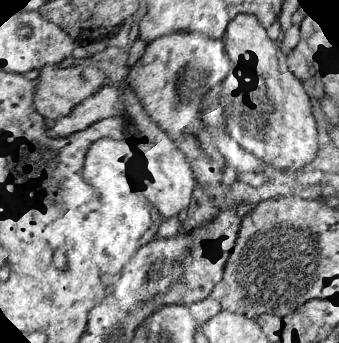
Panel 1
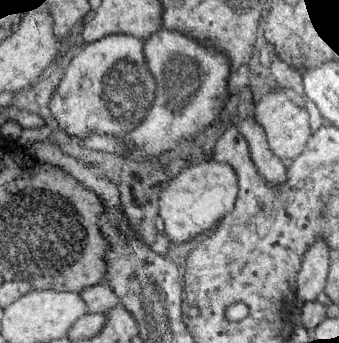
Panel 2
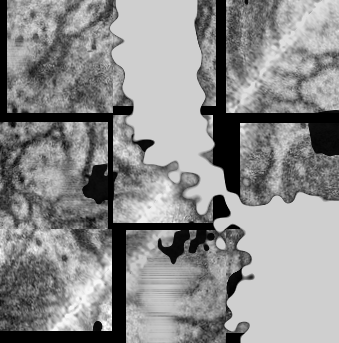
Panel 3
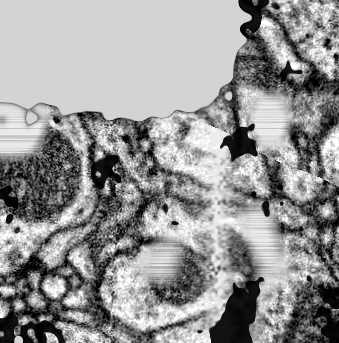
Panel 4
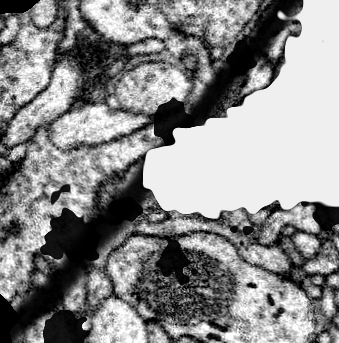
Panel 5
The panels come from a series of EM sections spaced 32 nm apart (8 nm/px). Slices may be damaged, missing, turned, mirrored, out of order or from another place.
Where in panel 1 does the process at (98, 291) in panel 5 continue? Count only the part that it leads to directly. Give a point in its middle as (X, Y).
(207, 307)

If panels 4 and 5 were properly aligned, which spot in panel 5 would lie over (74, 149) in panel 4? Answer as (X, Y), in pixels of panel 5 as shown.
(151, 250)

